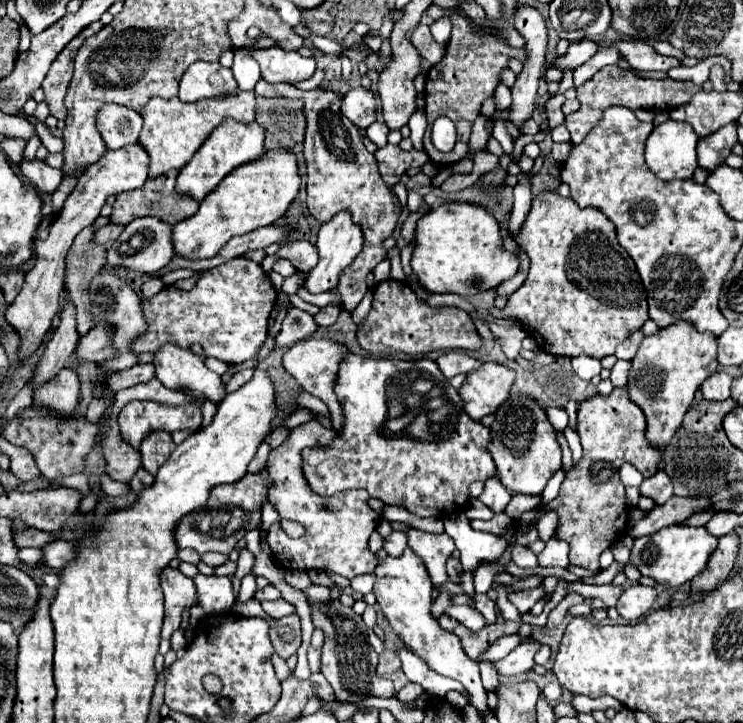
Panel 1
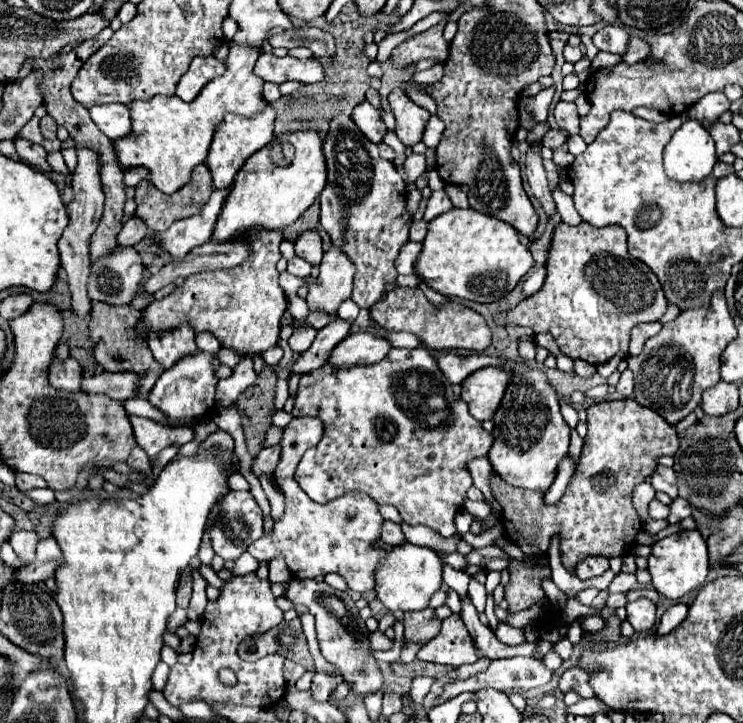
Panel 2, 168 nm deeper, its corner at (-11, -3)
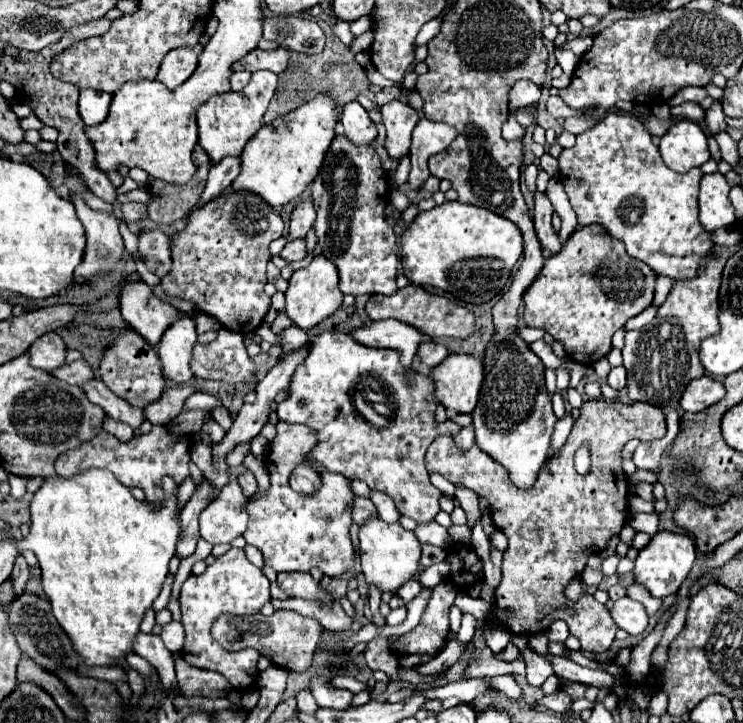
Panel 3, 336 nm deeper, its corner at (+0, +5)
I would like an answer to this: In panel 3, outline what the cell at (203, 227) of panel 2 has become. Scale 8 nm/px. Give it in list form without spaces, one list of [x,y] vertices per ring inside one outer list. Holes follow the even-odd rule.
[[[228,156],[228,158],[224,158],[222,162],[214,164],[214,166],[210,168],[210,172],[208,172],[208,182],[206,182],[206,188],[204,188],[202,196],[200,196],[198,206],[204,206],[204,204],[216,200],[216,198],[232,184],[232,180],[236,178],[238,172],[240,172],[238,158]]]

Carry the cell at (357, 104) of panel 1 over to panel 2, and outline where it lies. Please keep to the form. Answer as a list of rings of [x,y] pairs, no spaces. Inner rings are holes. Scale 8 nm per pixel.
[[[367,100],[361,102],[359,106],[355,106],[351,118],[357,124],[357,128],[363,132],[365,138],[369,138],[373,144],[383,142],[383,136],[385,136],[387,128],[385,128],[385,124],[383,124],[383,120],[379,116],[379,110],[373,108]]]

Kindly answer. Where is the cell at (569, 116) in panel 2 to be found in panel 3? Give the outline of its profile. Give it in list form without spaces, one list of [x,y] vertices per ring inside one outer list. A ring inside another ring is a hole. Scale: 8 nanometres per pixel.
[[[550,96],[548,102],[546,102],[546,108],[548,112],[556,118],[556,120],[564,120],[564,118],[570,118],[570,116],[576,116],[578,112],[572,110],[560,96]]]

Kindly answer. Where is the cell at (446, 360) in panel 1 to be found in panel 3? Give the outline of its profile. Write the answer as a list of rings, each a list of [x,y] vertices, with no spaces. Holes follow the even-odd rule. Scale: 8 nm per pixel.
[[[430,340],[430,342],[422,342],[422,344],[420,344],[418,354],[420,354],[420,362],[424,362],[428,368],[436,368],[436,366],[442,364],[444,358],[448,358],[452,352],[450,352],[448,346]]]

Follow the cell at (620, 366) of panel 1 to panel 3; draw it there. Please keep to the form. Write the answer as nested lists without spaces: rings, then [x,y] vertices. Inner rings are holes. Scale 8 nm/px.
[[[624,366],[612,368],[610,374],[608,374],[608,378],[606,378],[606,384],[610,388],[614,388],[614,390],[622,390],[626,386],[626,370],[624,370]]]

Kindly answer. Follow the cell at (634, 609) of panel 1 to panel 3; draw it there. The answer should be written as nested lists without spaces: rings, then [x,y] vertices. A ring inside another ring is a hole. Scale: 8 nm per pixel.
[[[628,596],[624,598],[618,598],[614,602],[614,608],[612,608],[612,618],[616,622],[618,628],[626,630],[628,634],[636,636],[636,634],[642,634],[648,626],[648,614],[644,610],[644,606]]]

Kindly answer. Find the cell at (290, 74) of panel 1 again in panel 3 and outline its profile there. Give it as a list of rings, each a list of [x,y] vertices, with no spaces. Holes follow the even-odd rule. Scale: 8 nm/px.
[[[278,48],[278,50],[252,50],[248,52],[240,62],[234,62],[234,70],[248,70],[248,72],[256,72],[256,70],[270,70],[274,74],[280,74],[286,70],[288,60],[290,60],[292,50],[288,48]]]

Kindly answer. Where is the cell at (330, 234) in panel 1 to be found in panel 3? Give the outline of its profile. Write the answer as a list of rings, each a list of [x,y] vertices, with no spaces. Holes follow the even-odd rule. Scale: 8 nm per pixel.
[[[318,254],[308,268],[296,270],[290,278],[290,286],[286,290],[286,314],[294,320],[294,324],[302,330],[308,330],[334,314],[342,306],[342,292],[338,288],[338,272],[332,260],[324,258],[324,254]]]

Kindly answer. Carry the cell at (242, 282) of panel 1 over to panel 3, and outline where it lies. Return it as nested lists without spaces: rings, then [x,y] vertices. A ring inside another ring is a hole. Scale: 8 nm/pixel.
[[[228,194],[228,198],[220,196],[216,202],[196,208],[188,216],[186,228],[172,238],[172,270],[164,276],[164,292],[194,302],[226,330],[256,332],[270,310],[270,296],[264,292],[268,244],[282,232],[282,218],[252,194]]]

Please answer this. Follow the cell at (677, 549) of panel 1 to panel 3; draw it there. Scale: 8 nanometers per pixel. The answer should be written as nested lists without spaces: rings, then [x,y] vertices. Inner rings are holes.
[[[660,530],[652,536],[648,546],[644,546],[636,558],[634,566],[634,578],[638,584],[644,584],[652,596],[656,598],[666,598],[670,594],[676,594],[682,582],[686,580],[688,572],[692,570],[696,560],[696,546],[688,534],[682,532],[670,532],[670,530]]]

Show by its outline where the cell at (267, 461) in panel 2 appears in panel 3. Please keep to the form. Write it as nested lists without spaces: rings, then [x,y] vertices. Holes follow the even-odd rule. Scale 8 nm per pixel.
[[[246,470],[246,472],[242,472],[238,476],[238,484],[240,484],[244,496],[248,496],[248,498],[256,492],[256,478],[254,478],[254,474],[250,470]]]

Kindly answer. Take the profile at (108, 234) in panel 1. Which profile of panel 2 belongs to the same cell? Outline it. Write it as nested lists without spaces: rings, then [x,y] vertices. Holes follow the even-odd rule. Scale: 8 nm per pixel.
[[[133,216],[131,220],[127,220],[127,222],[123,224],[123,228],[121,228],[119,236],[117,236],[117,242],[119,242],[121,246],[135,246],[135,244],[139,244],[139,242],[145,238],[145,234],[147,234],[145,222],[143,222],[141,218]]]

